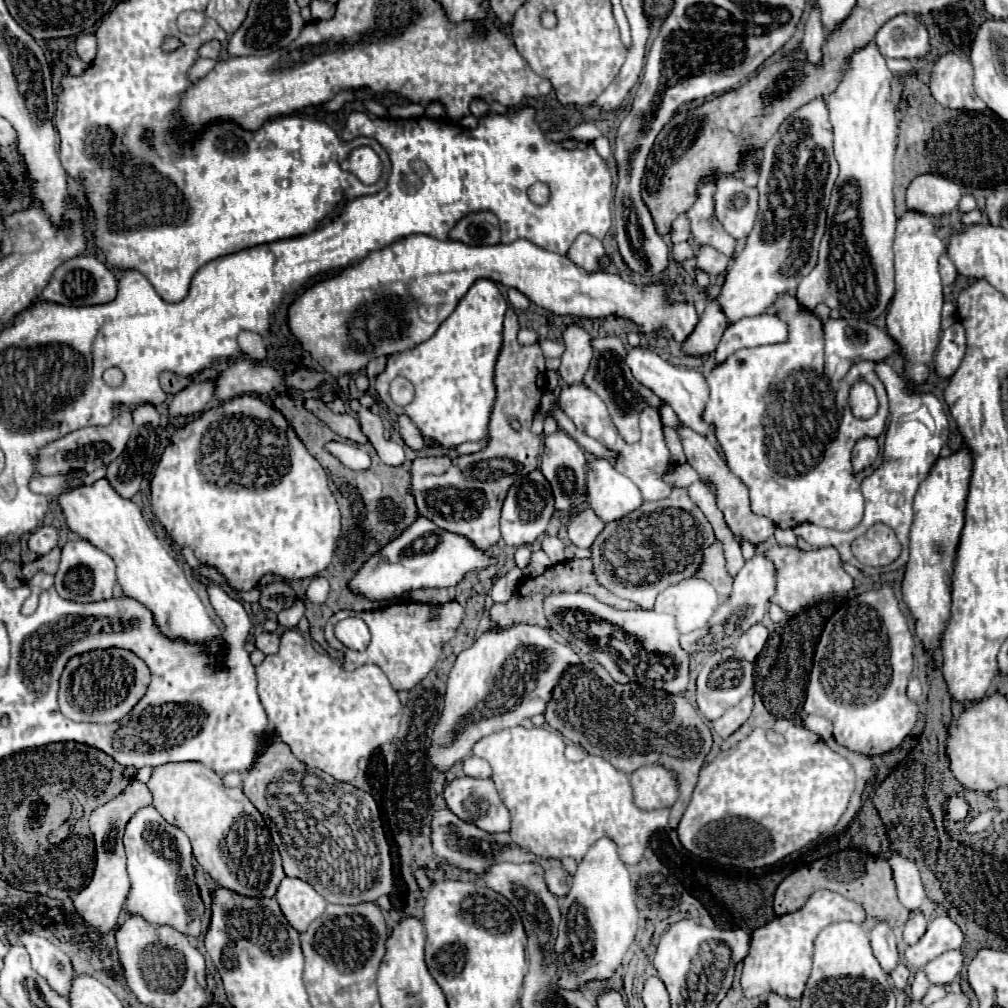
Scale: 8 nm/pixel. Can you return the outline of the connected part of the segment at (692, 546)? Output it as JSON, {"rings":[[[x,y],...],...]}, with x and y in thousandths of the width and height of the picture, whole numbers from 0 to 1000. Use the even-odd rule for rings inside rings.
{"rings":[[[669,484],[663,494],[639,498],[623,512],[601,520],[585,542],[587,569],[609,591],[645,605],[659,583],[683,575],[694,565],[698,544],[708,538],[708,526],[698,508],[683,494],[679,484]]]}

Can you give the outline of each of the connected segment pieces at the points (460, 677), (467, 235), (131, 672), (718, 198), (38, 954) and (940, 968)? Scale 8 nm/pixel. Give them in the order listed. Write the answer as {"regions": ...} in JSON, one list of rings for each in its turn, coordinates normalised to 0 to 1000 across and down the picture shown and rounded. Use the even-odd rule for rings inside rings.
{"regions":[[[[510,619],[506,623],[484,623],[466,643],[458,645],[446,665],[438,714],[431,724],[431,738],[425,744],[429,758],[442,766],[484,728],[514,720],[518,714],[540,708],[548,685],[565,661],[577,659],[573,647],[552,637],[544,623]]],[[[468,210],[462,212],[454,222],[446,228],[448,238],[456,238],[466,244],[494,242],[496,240],[496,224],[494,216],[488,210]]],[[[107,643],[73,651],[60,673],[58,696],[63,710],[75,716],[117,716],[145,688],[149,679],[147,661],[127,645]]],[[[730,175],[716,177],[710,181],[708,208],[712,220],[726,236],[740,236],[752,212],[752,188],[742,187]]],[[[20,927],[20,933],[32,948],[32,960],[50,976],[58,988],[67,990],[71,972],[75,968],[67,946],[36,927]]],[[[952,942],[937,944],[935,948],[923,952],[917,958],[917,964],[925,976],[942,976],[954,962],[954,946]]]]}

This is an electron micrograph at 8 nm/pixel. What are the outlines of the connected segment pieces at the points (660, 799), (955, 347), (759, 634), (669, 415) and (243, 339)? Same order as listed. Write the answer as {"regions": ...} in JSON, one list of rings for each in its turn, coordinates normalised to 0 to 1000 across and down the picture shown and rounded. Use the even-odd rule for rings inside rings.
{"regions":[[[[639,760],[625,770],[627,790],[633,802],[653,804],[665,802],[673,792],[673,776],[669,768],[657,760]]],[[[952,319],[944,321],[933,331],[931,347],[929,347],[929,369],[933,375],[942,375],[950,361],[954,359],[954,353],[958,351],[958,331],[956,323]]],[[[748,619],[744,625],[740,625],[734,635],[730,637],[730,645],[744,657],[750,655],[750,651],[756,647],[758,639],[762,635],[762,625],[756,619]]],[[[657,401],[655,413],[657,413],[659,423],[665,423],[665,425],[671,425],[671,423],[673,423],[673,413],[669,411],[669,407],[667,407],[663,401]]],[[[242,327],[236,331],[236,341],[238,341],[238,347],[246,351],[250,357],[256,357],[256,359],[264,357],[264,343],[258,331]]]]}

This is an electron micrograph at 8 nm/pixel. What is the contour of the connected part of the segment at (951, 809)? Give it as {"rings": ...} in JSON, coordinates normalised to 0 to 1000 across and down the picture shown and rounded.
{"rings":[[[944,792],[944,794],[938,798],[938,802],[937,802],[938,812],[940,812],[940,813],[946,813],[946,815],[960,812],[960,804],[962,804],[962,798],[960,798],[956,792]]]}

